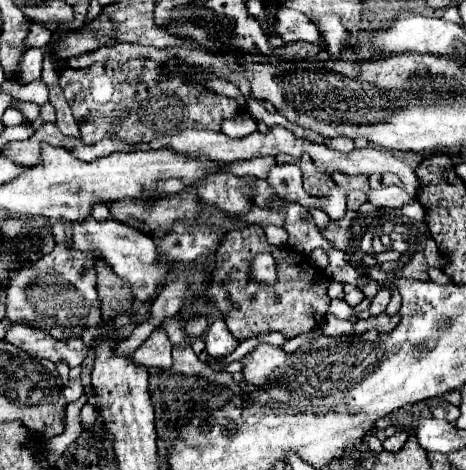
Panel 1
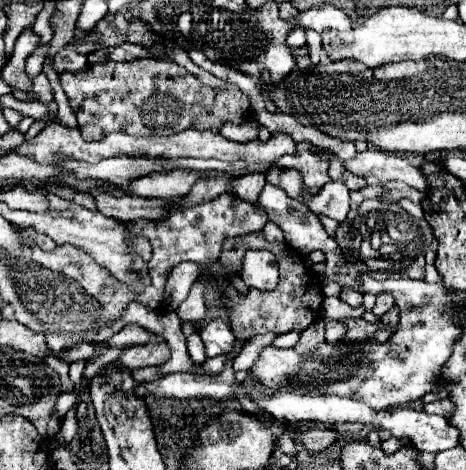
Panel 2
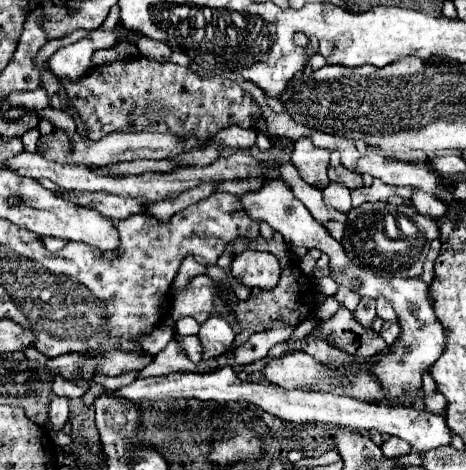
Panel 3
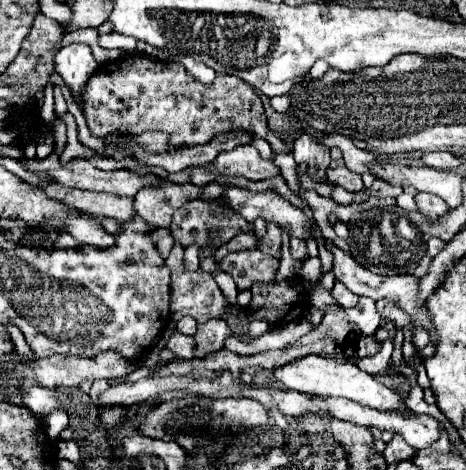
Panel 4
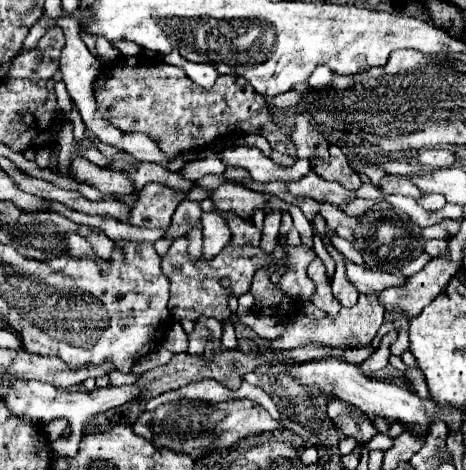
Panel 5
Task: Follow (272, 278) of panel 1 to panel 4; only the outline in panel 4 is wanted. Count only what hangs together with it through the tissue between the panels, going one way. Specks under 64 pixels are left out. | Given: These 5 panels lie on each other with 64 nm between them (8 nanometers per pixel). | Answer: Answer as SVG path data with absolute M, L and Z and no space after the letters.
M238 250L228 252L224 260L218 262L218 268L234 278L238 290L248 290L256 282L256 278L258 280L272 278L272 274L278 268L278 258L266 256L258 250Z

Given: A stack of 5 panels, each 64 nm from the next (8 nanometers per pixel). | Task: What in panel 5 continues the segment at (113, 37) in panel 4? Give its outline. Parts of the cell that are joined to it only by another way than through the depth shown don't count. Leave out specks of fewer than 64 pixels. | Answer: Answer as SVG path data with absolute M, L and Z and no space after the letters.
M117 40L116 42L111 42L111 45L117 47L125 57L137 56L142 51L136 43L126 40Z

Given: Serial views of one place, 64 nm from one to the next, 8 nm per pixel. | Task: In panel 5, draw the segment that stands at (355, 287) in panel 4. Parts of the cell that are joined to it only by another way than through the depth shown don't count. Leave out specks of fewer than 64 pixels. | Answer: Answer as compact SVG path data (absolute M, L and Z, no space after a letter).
M346 260L346 274L348 274L348 280L362 294L364 292L382 292L384 288L398 286L398 284L404 284L406 282L404 276L396 276L396 274L388 274L388 272L364 270L362 266L356 266L350 260Z

